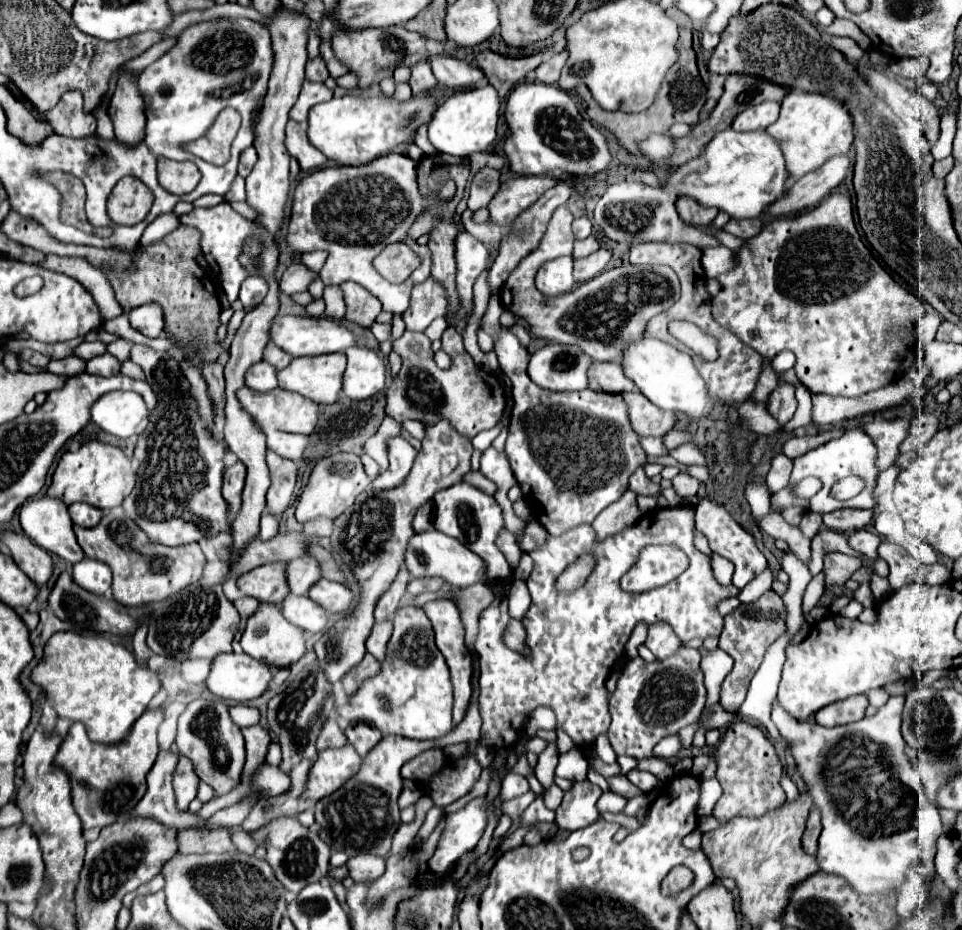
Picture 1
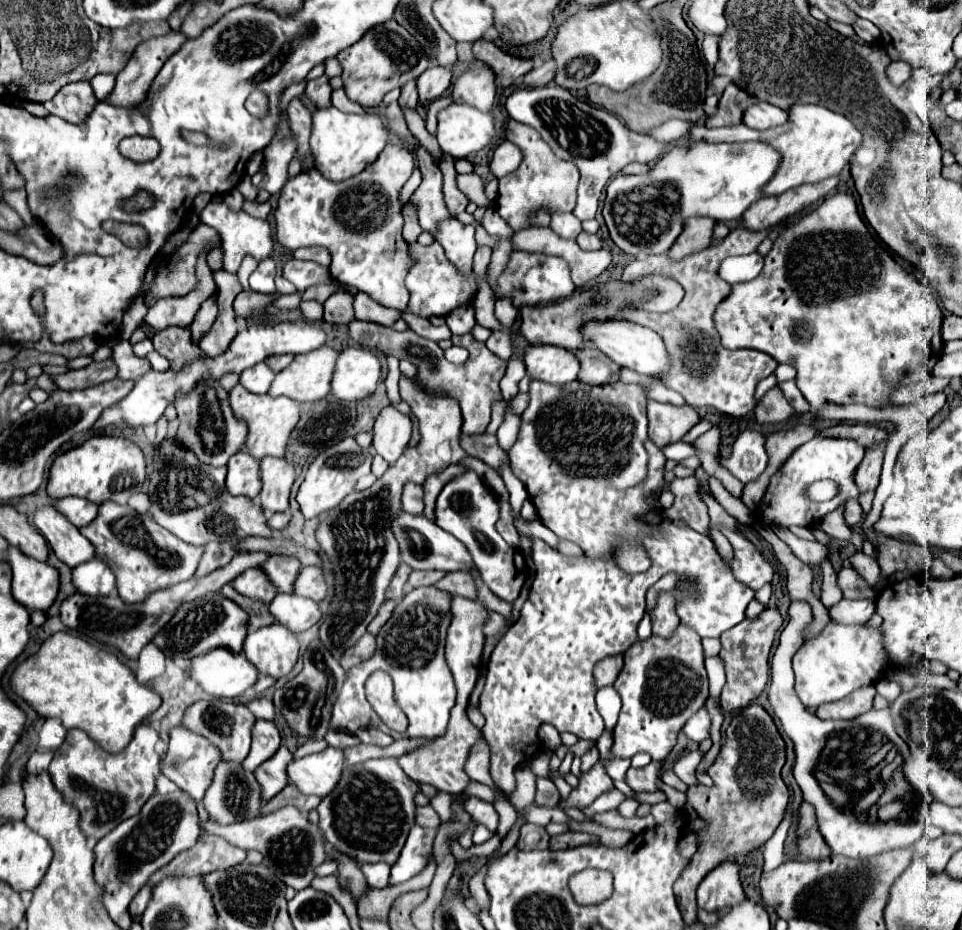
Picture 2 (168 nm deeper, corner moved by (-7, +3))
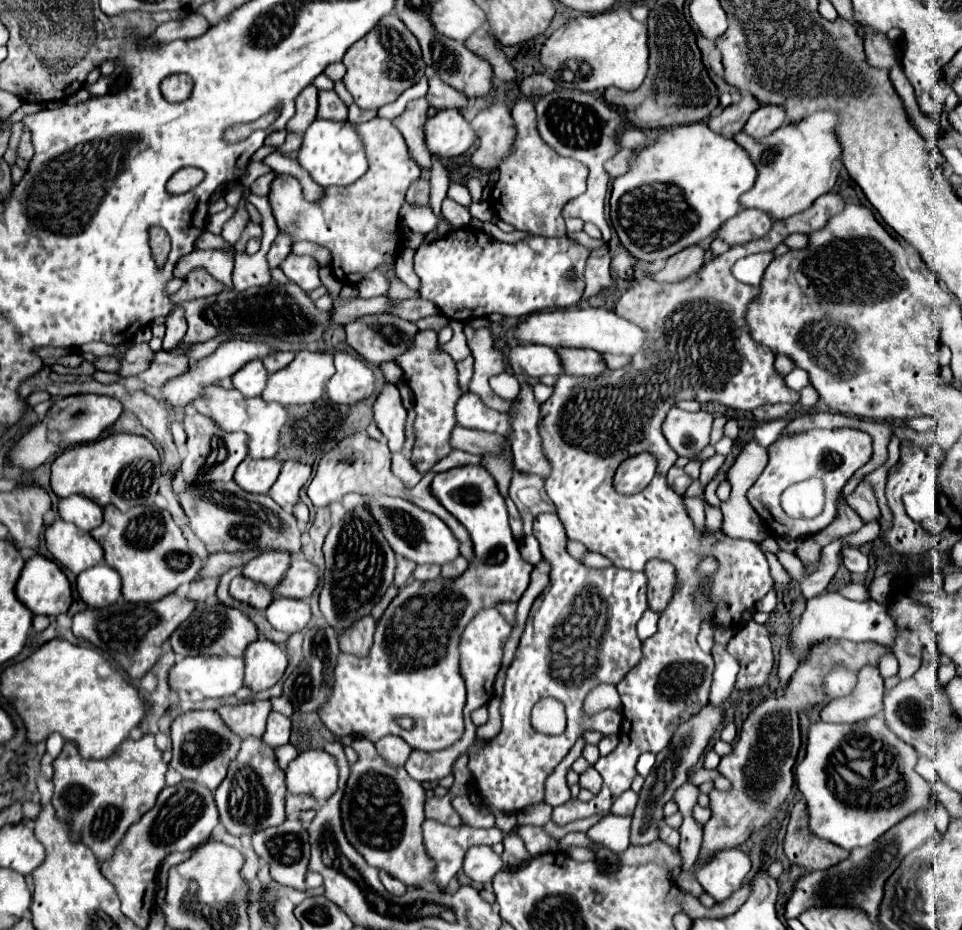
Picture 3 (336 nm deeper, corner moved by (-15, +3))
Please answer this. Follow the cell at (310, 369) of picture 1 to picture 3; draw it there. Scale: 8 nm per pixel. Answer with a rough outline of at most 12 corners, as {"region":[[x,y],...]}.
{"region":[[296,353],[268,375],[264,401],[302,405],[324,395],[330,353]]}

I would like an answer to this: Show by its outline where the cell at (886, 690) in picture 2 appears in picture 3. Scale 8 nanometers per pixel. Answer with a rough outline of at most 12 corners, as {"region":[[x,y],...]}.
{"region":[[902,629],[892,651],[900,679],[920,669],[924,645]]}

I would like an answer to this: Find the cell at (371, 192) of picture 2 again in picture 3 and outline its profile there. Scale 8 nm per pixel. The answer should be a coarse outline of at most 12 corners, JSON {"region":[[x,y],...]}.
{"region":[[388,119],[356,125],[368,173],[308,203],[296,177],[268,193],[278,227],[330,249],[360,283],[404,247],[398,211],[422,173]]}

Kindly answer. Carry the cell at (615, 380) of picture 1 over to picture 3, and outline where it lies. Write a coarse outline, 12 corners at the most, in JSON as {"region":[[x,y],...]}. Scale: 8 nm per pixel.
{"region":[[556,349],[568,375],[596,377],[606,369],[594,349]]}

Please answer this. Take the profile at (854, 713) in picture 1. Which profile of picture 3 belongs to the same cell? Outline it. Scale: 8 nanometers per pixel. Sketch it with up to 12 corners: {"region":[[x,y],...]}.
{"region":[[878,665],[858,671],[856,689],[820,711],[826,723],[858,723],[882,713]]}

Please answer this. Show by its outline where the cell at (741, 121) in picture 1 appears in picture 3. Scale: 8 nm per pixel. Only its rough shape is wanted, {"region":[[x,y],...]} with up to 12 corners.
{"region":[[764,105],[750,115],[742,131],[760,139],[784,123],[778,105]]}

